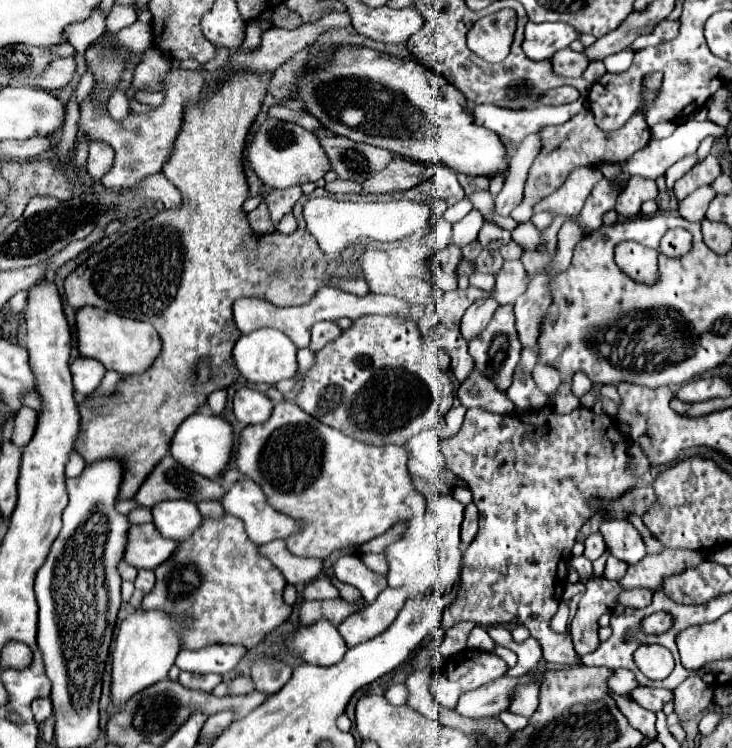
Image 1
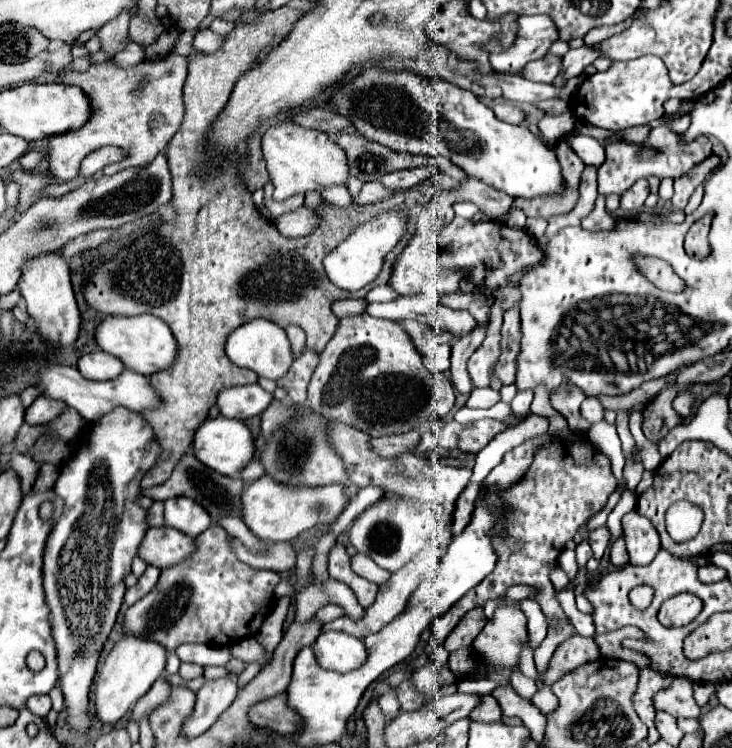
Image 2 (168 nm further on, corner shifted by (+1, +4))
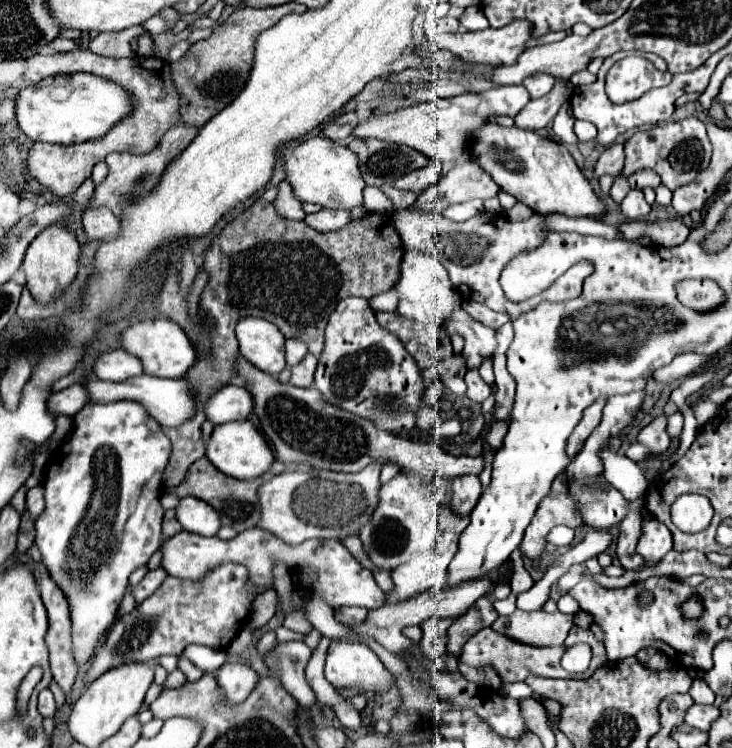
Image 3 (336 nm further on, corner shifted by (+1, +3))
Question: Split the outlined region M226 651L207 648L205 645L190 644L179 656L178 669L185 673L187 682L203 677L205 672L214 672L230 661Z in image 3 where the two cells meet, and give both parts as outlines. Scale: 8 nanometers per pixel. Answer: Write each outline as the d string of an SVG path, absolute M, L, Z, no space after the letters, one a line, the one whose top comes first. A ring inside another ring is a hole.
M198 644L186 646L181 656L184 656L199 669L203 669L204 672L214 672L231 659L226 651L217 651L217 649Z
M179 656L178 669L185 673L187 682L197 681L205 674L203 669L199 669L196 665L191 664L184 656Z

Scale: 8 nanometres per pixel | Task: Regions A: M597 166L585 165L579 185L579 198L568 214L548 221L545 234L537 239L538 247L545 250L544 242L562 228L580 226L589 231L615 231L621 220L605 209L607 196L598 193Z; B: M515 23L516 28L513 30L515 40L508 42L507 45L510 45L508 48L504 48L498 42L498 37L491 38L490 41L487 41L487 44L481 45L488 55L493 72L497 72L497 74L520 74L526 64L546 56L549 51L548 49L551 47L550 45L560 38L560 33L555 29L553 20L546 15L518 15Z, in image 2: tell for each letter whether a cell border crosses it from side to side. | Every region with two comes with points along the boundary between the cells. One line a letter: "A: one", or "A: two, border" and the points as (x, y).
A: two, border (599, 194), (596, 197), (593, 210), (580, 225)
B: one

